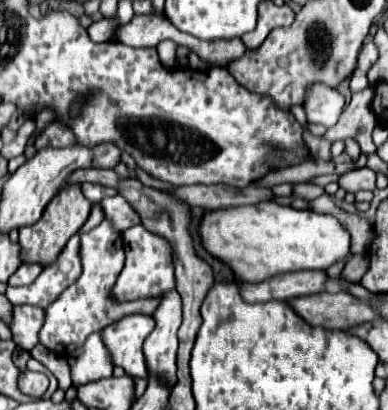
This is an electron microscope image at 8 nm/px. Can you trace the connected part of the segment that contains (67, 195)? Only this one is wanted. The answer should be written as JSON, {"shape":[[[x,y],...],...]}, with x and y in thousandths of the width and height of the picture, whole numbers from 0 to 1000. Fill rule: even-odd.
{"shape":[[[175,451],[155,461],[155,471],[144,471],[144,480],[134,480],[134,490],[119,500],[103,539],[52,559],[52,622],[62,627],[57,641],[103,641],[108,651],[134,646],[134,637],[144,637],[144,627],[175,593],[175,583],[191,568],[201,568],[222,544],[232,524],[232,505],[237,500],[227,485],[216,485],[206,451]]]}

